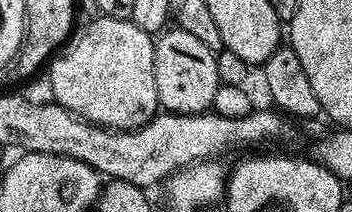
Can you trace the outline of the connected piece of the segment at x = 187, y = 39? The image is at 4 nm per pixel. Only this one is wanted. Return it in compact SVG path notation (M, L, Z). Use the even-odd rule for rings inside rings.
M179 27L161 32L155 47L154 83L158 83L160 109L182 115L209 112L214 103L214 95L221 85L216 62L217 54L214 50Z

